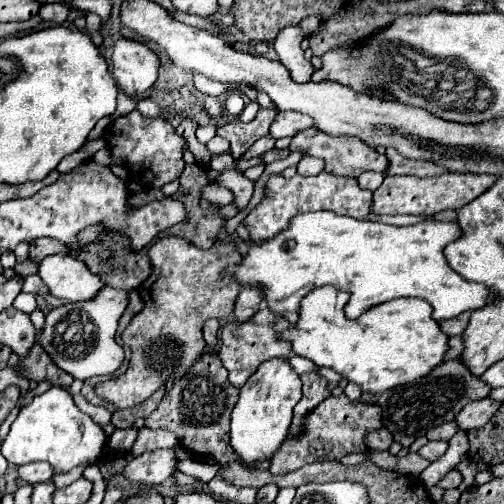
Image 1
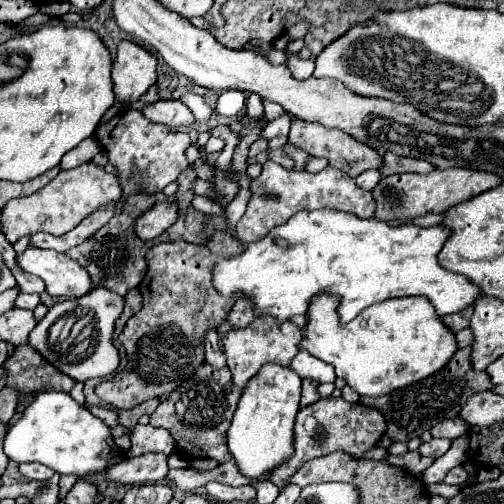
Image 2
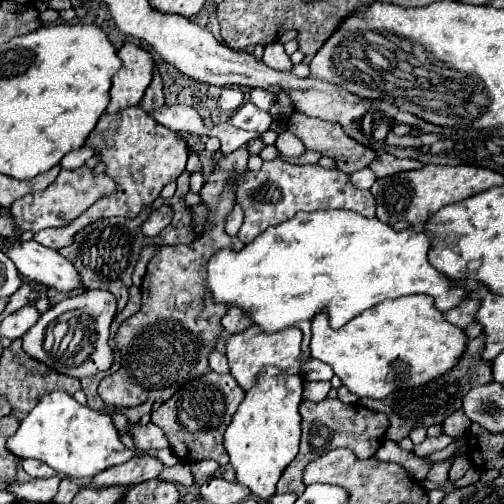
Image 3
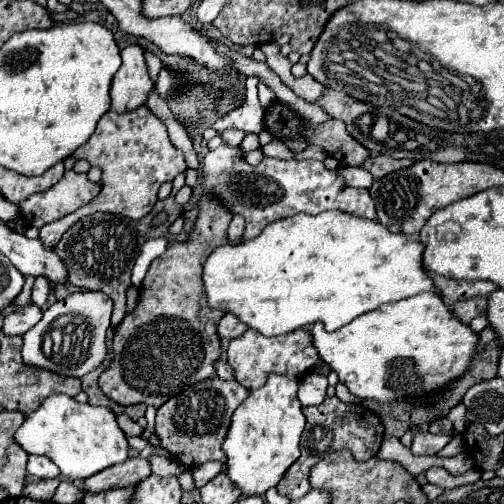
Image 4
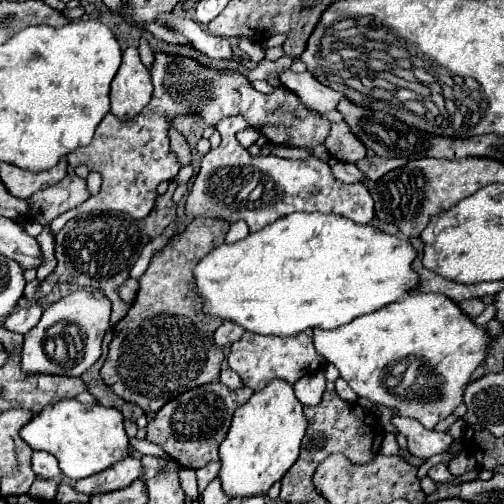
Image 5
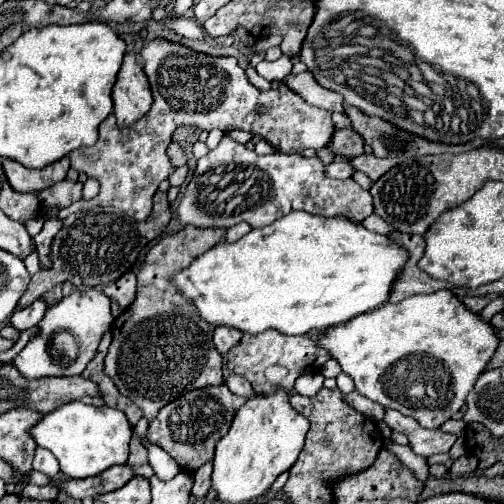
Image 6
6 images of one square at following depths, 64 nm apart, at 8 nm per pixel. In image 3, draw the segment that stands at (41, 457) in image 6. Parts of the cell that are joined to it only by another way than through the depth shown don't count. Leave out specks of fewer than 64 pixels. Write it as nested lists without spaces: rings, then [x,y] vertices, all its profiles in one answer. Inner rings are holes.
[[[24,460],[22,468],[30,478],[50,478],[58,474],[56,470],[52,470],[48,464],[42,464],[40,460]]]

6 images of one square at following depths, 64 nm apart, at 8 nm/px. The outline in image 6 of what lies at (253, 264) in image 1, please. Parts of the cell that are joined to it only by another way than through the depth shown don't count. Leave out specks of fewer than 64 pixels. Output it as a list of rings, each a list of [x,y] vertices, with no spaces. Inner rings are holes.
[[[290,212],[284,218],[260,228],[250,230],[234,244],[220,242],[202,256],[198,256],[190,268],[174,276],[176,288],[188,296],[198,308],[200,316],[216,326],[230,326],[242,332],[260,334],[270,328],[296,336],[308,330],[326,330],[330,326],[344,324],[354,316],[378,308],[388,302],[392,284],[408,262],[408,250],[390,240],[388,236],[366,230],[346,218],[324,218],[308,212]]]

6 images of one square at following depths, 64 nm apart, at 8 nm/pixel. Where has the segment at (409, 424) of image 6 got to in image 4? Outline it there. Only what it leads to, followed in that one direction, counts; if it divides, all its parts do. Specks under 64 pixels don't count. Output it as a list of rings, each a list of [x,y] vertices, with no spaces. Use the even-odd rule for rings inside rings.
[[[414,434],[414,444],[412,444],[412,454],[436,454],[450,442],[450,434]]]

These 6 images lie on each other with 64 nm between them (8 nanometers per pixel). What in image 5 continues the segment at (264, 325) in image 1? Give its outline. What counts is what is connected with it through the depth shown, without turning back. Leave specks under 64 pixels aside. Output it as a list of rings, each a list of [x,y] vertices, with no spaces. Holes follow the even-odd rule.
[[[312,330],[300,332],[300,336],[260,336],[246,332],[238,342],[232,344],[228,354],[228,366],[238,372],[244,386],[256,390],[262,390],[270,380],[280,378],[288,384],[294,384],[298,378],[320,372],[326,366],[324,356],[320,356],[312,342]]]

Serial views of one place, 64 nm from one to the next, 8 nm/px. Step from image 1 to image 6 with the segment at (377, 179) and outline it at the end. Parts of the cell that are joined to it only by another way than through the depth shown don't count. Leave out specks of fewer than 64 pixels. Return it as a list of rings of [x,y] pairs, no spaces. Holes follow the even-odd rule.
[[[332,162],[326,166],[326,176],[330,178],[342,178],[342,180],[348,180],[354,176],[354,166],[350,162]]]

